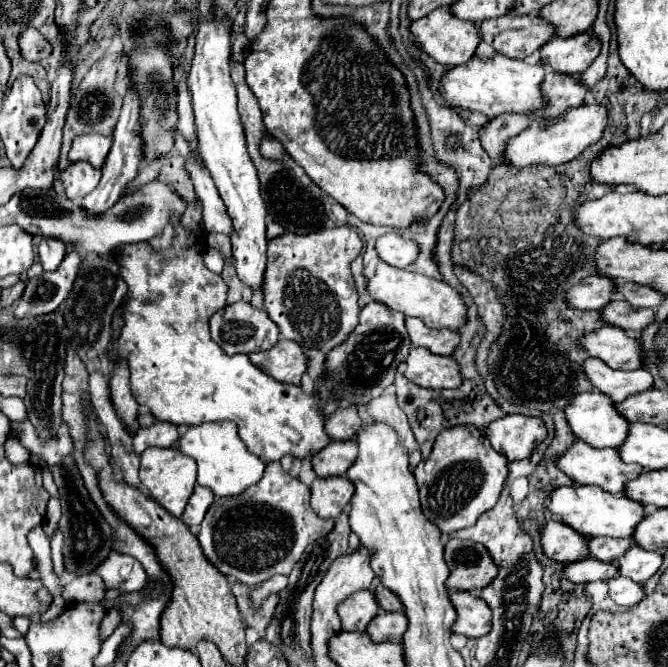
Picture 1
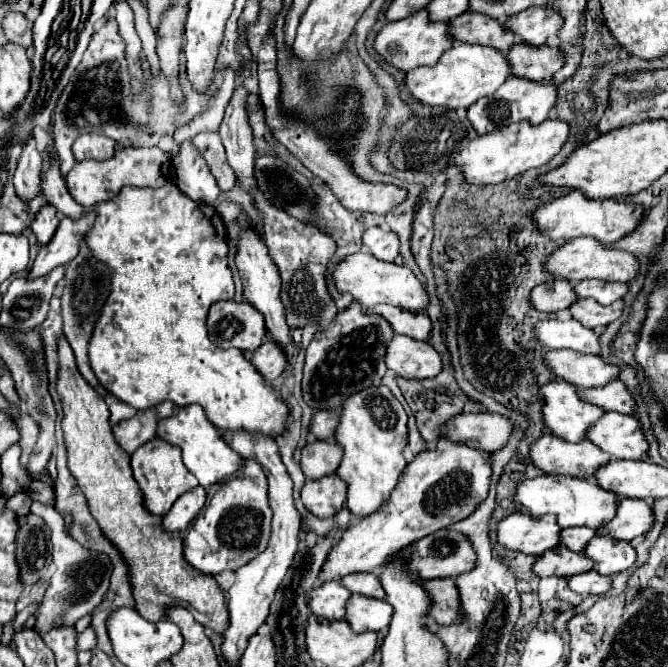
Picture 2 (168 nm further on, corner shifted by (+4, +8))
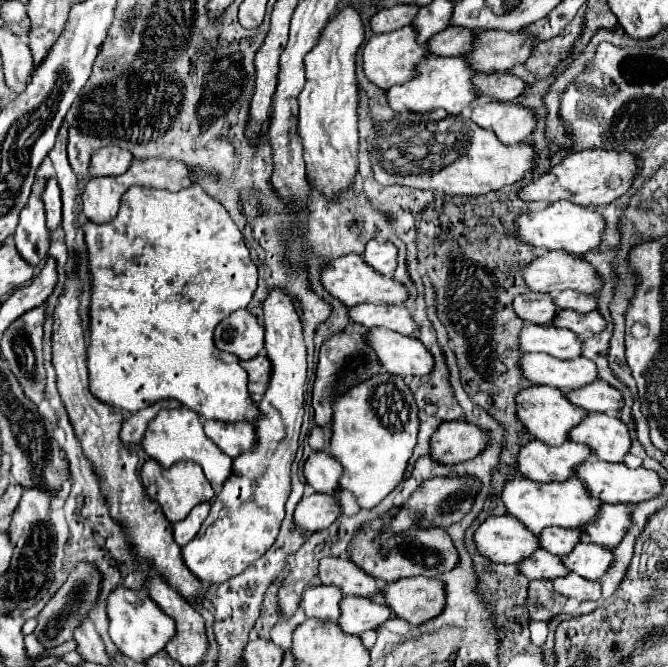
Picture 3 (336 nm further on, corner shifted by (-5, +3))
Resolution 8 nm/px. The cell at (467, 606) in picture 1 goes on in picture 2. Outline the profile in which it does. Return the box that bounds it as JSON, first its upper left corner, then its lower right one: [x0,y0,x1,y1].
[424,579,464,625]

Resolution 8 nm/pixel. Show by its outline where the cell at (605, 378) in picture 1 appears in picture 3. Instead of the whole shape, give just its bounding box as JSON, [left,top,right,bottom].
[519,354,597,390]

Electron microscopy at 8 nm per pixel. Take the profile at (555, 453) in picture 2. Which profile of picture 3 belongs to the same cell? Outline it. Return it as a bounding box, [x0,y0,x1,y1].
[517,442,593,482]

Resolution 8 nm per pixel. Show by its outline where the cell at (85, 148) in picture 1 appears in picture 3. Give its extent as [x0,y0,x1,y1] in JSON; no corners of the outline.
[89,146,133,176]

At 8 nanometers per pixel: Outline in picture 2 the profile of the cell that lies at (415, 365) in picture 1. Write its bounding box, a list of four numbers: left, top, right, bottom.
[386,335,440,379]

